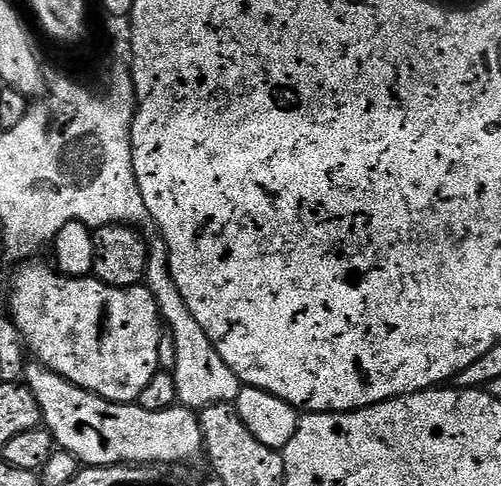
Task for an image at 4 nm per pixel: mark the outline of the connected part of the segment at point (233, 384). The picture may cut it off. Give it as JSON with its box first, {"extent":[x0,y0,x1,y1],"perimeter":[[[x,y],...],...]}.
{"extent":[146,243,242,411],"perimeter":[[[152,243],[148,246],[148,272],[146,287],[154,295],[160,308],[160,316],[167,332],[174,339],[174,367],[170,370],[174,383],[178,387],[177,402],[185,409],[199,411],[206,405],[214,403],[232,403],[240,394],[242,383],[226,367],[222,355],[210,343],[206,331],[198,327],[198,319],[190,315],[190,307],[186,307],[186,299],[182,299],[182,291],[174,283],[168,266],[168,249],[163,243]]]}

